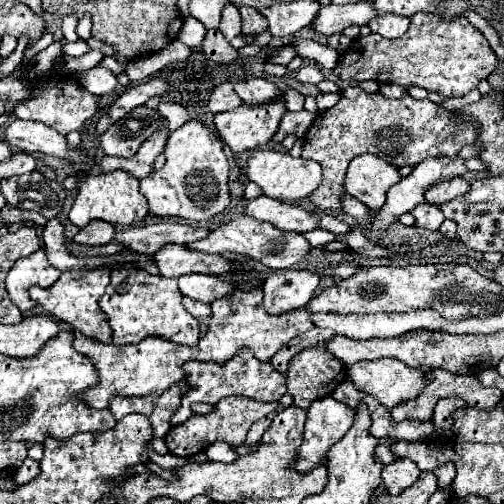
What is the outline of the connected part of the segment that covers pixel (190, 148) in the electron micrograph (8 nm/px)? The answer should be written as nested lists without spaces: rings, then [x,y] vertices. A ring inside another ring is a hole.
[[[191,119],[169,133],[165,147],[165,165],[141,181],[141,193],[149,203],[153,217],[183,217],[189,221],[209,221],[223,213],[231,203],[229,165],[219,141],[213,141],[209,129]]]

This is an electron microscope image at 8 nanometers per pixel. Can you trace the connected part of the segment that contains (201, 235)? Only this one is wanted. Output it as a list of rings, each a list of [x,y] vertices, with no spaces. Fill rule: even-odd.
[[[167,221],[167,223],[149,225],[149,227],[133,227],[127,231],[117,231],[115,241],[125,243],[135,253],[153,255],[169,243],[187,245],[197,239],[205,239],[207,235],[209,235],[209,229],[195,229],[189,225]]]

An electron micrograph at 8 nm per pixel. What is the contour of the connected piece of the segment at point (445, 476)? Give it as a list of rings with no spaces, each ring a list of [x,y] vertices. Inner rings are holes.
[[[445,463],[443,467],[437,467],[435,475],[439,479],[439,489],[451,487],[451,481],[455,479],[455,467],[453,467],[453,463]]]

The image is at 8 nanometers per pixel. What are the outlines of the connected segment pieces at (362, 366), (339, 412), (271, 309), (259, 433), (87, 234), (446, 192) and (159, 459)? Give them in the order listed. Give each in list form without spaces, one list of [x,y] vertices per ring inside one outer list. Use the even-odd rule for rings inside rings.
[[[377,359],[377,361],[353,363],[353,367],[347,367],[347,377],[359,391],[377,397],[381,401],[381,405],[385,405],[387,409],[393,409],[395,405],[409,401],[409,399],[413,399],[413,395],[423,391],[425,383],[427,383],[427,371],[429,369],[405,367],[401,361],[395,361],[395,359]]]
[[[331,397],[313,401],[307,411],[303,443],[297,449],[293,469],[299,473],[309,473],[317,465],[325,463],[329,449],[351,429],[353,419],[353,409],[333,401]]]
[[[273,271],[265,279],[263,307],[269,315],[281,315],[287,311],[303,309],[313,297],[317,285],[319,279],[311,271]]]
[[[269,413],[267,417],[263,417],[263,419],[259,419],[253,427],[251,427],[251,431],[249,431],[249,441],[245,443],[245,445],[251,445],[251,443],[257,443],[261,437],[263,437],[263,433],[267,431],[267,427],[271,425],[271,421],[273,421],[273,415]]]
[[[93,221],[89,223],[89,227],[79,229],[75,235],[75,243],[79,245],[89,245],[89,247],[97,247],[97,245],[107,245],[115,239],[115,227],[105,223],[105,221]]]
[[[455,177],[449,181],[441,181],[425,191],[425,201],[433,205],[441,205],[445,201],[451,201],[455,197],[461,197],[469,191],[469,183],[463,177]]]
[[[149,449],[149,459],[151,459],[153,463],[157,463],[159,467],[163,467],[163,469],[177,469],[177,467],[181,467],[181,465],[187,463],[185,459],[179,459],[179,457],[175,457],[175,455],[171,455],[171,453],[167,453],[167,455],[157,455],[153,449]]]

